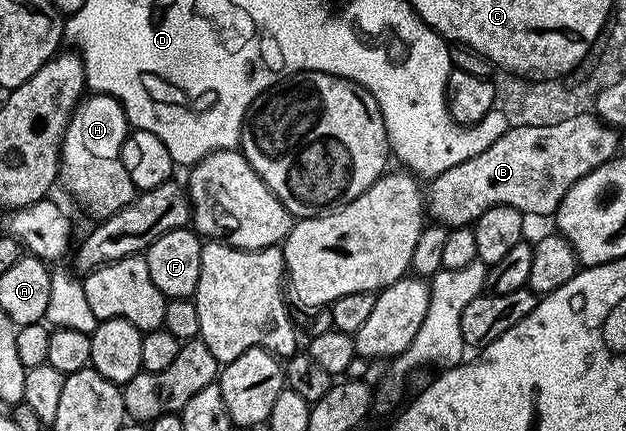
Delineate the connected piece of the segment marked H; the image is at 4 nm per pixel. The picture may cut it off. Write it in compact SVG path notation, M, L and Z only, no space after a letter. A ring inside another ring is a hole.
M93 93L90 98L90 101L78 101L69 117L65 137L61 140L59 181L93 219L100 219L131 204L139 191L131 183L131 175L127 175L127 167L123 167L120 158L121 144L131 131L123 107L106 93Z

